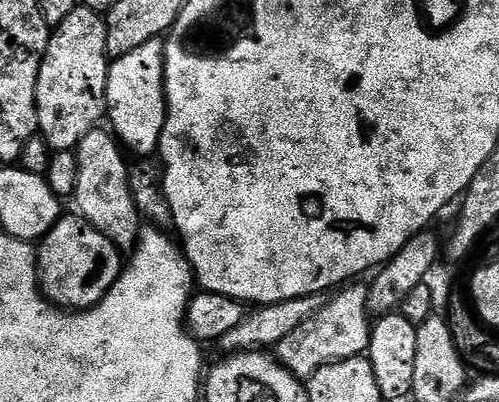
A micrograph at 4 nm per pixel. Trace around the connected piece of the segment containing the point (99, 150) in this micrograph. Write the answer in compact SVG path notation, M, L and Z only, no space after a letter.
M96 128L92 132L88 132L88 136L84 136L84 140L78 142L76 153L78 156L78 179L76 180L76 192L72 202L73 205L78 205L76 207L77 213L85 218L88 224L92 224L92 228L96 228L96 232L108 236L108 240L114 246L119 248L137 246L138 235L143 229L144 222L138 213L136 204L132 200L130 166L128 161L126 162L127 155L124 153L123 147L119 145L115 135L109 129Z

